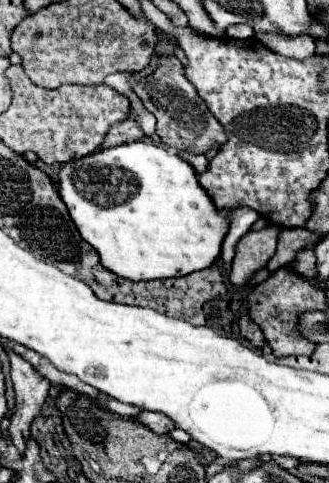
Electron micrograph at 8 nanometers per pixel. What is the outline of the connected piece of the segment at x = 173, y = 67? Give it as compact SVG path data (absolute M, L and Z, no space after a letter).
M160 56L160 66L154 74L144 80L130 78L134 92L142 98L148 112L158 120L158 136L166 146L184 150L190 154L204 154L210 148L220 148L226 142L226 132L222 136L222 124L210 114L206 102L198 96L198 90L184 76L184 68L176 56Z

